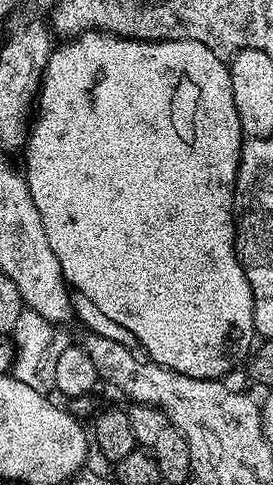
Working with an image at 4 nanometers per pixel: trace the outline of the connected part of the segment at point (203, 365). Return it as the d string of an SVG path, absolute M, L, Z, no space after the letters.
M81 32L79 36L64 42L61 48L59 45L48 59L40 86L38 107L34 112L34 123L22 152L22 175L28 181L30 198L34 198L38 214L42 214L46 242L50 242L50 250L54 250L58 266L62 266L62 274L69 289L85 295L107 318L130 330L139 347L144 348L143 355L147 359L178 374L203 380L227 377L227 372L253 351L252 340L256 331L250 282L236 254L232 191L240 169L240 149L246 137L238 122L238 110L234 107L234 90L230 86L228 69L229 65L222 57L214 50L202 46L202 42L126 40L107 32Z

